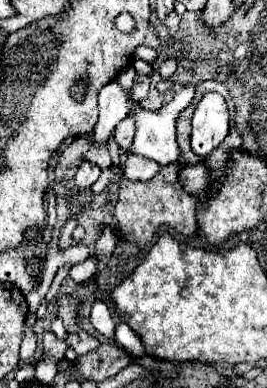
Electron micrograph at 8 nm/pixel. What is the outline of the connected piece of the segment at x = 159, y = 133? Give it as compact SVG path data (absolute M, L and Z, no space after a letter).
M128 65L128 67L122 69L122 71L116 75L116 79L114 79L114 81L118 81L118 83L124 87L124 91L128 93L128 115L134 119L134 125L136 125L136 133L132 147L130 147L130 153L140 155L140 157L154 159L154 161L160 163L160 165L172 163L172 159L178 157L178 145L176 145L174 123L176 123L180 111L190 105L190 101L192 101L192 97L194 97L194 87L184 87L182 91L178 91L178 93L174 95L174 99L170 101L170 105L162 107L160 111L148 111L148 109L142 109L142 107L138 105L138 101L134 101L134 97L132 97L132 85L134 85L134 81L136 81L136 75L138 75L136 69L134 69L132 65Z

